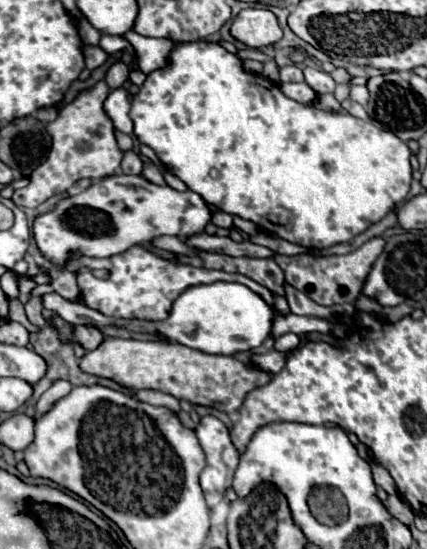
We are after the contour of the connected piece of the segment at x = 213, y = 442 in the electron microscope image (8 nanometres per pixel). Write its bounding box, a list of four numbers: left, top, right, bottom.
[196,415,240,509]

